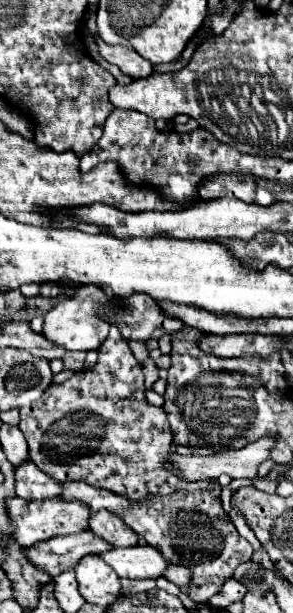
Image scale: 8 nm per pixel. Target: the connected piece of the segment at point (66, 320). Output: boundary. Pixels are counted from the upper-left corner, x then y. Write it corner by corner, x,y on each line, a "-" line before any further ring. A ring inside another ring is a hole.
81,287
75,297
59,301
45,315
45,323
43,323
41,335
45,335
49,341
55,341
55,345
59,345
59,347
63,347
67,351
91,351
91,349
99,349
99,345
107,337
109,323
101,315
97,315
97,307
105,305
105,303
115,305
113,299
107,297
101,289
97,289
97,287

